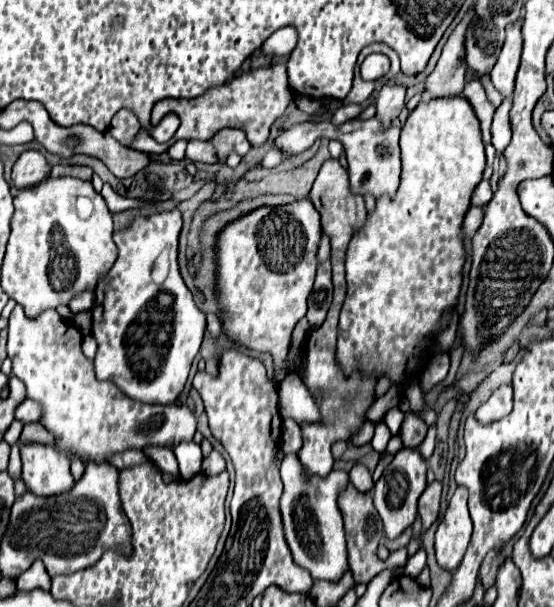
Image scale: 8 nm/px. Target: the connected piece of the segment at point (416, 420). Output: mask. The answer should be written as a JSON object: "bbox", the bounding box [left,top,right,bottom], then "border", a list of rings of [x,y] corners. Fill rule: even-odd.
{"bbox":[400,411,428,447],"border":[[[412,411],[406,413],[402,427],[400,427],[400,439],[404,443],[404,447],[418,447],[422,443],[422,439],[426,437],[426,429],[428,425],[424,423],[424,419]]]}

